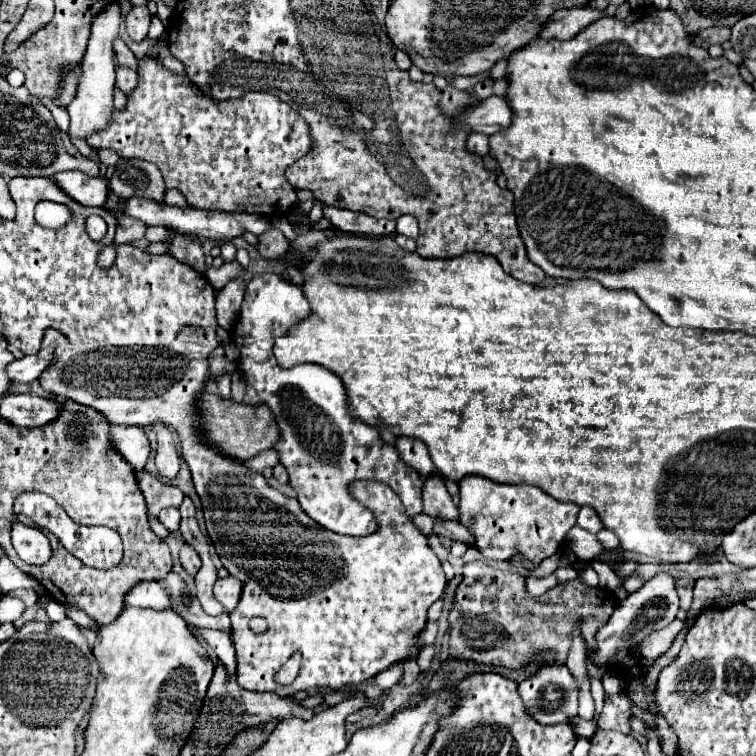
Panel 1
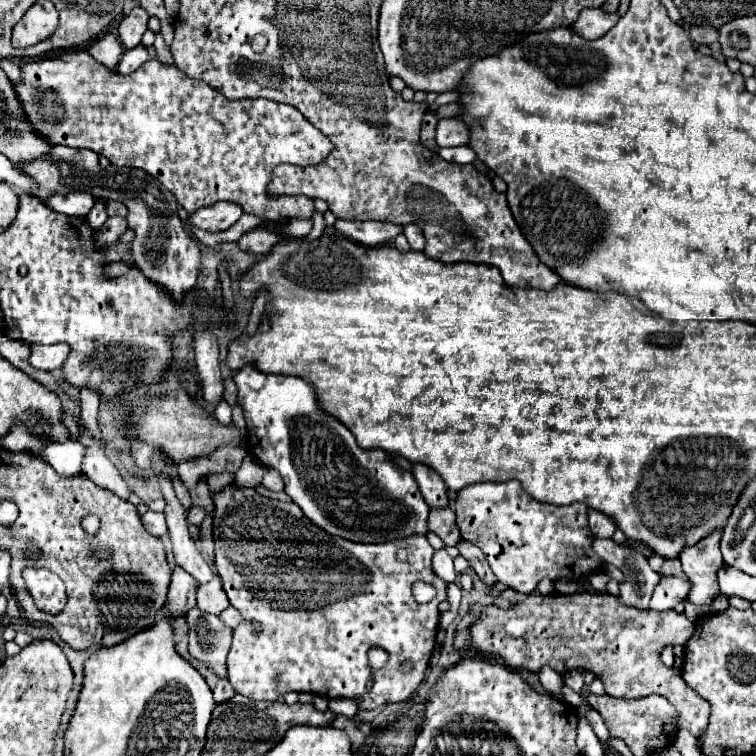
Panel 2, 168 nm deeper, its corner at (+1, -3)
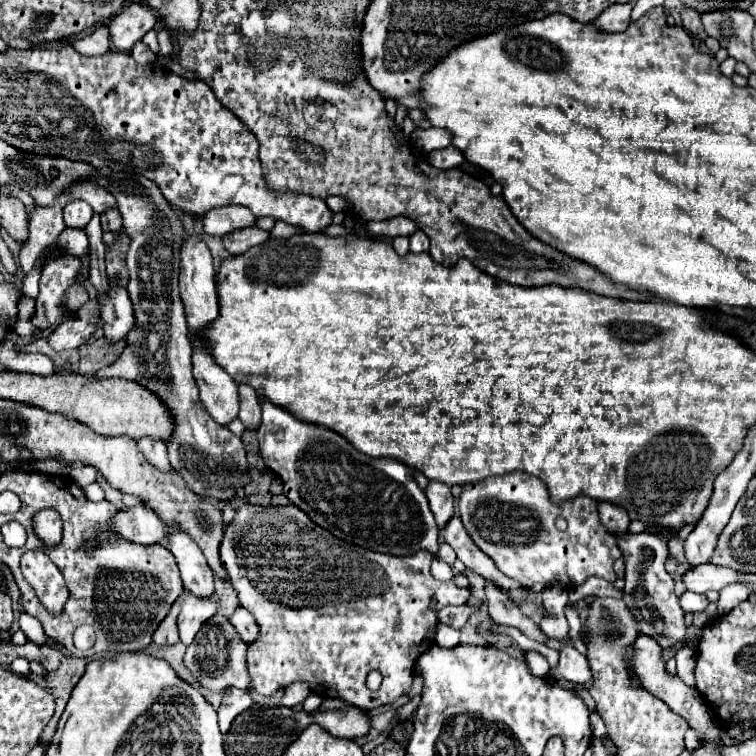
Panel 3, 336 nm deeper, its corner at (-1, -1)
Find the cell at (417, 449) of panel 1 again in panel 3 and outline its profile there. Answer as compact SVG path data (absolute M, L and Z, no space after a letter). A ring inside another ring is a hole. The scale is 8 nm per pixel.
M430 481L430 485L426 487L426 497L430 501L430 509L436 517L436 523L442 529L446 521L454 515L454 497L450 493L450 487L440 481Z

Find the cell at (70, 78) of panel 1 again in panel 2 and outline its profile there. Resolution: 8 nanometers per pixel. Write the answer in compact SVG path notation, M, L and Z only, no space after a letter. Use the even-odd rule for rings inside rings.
M84 49L60 51L32 59L20 65L20 71L22 77L14 83L14 89L18 89L22 111L26 119L30 119L34 131L44 135L44 139L50 139L50 145L90 149L104 155L112 165L142 169L172 191L188 213L218 201L232 201L238 203L244 213L256 215L264 221L312 219L314 201L310 197L272 199L266 195L266 181L270 179L274 165L292 163L308 167L324 161L332 151L332 143L312 123L308 123L296 107L268 99L230 101L208 83L190 79L178 71L178 67L162 65L156 59L150 59L128 77L118 75L118 71L104 67Z

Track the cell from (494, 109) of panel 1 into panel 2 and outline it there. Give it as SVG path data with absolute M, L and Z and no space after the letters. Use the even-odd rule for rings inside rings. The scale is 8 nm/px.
M442 119L436 127L436 143L440 147L456 147L468 143L468 127L458 119Z

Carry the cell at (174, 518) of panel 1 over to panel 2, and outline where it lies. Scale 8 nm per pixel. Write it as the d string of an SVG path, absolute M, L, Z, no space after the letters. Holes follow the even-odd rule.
M146 511L144 515L140 515L140 519L142 519L142 525L146 527L146 531L148 531L150 535L154 535L154 537L162 537L162 535L168 533L168 531L166 531L166 519L164 519L162 513Z

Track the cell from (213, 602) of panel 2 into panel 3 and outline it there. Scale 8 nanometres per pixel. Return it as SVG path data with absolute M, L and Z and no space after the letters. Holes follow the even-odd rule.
M212 593L208 597L196 597L196 595L188 595L182 611L178 615L178 631L180 631L180 641L184 645L190 645L196 637L196 633L200 631L200 625L210 619L212 615L216 615L220 609L220 597L218 593Z

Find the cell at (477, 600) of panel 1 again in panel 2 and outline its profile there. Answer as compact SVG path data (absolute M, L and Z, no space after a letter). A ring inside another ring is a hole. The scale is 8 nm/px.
M574 593L574 595L528 595L534 599L524 599L524 603L504 611L496 605L488 605L480 619L474 621L470 627L472 631L472 647L476 647L484 655L498 655L504 659L506 665L512 669L526 667L534 673L542 665L554 667L560 675L564 675L570 669L586 669L594 673L598 679L602 679L606 693L612 697L624 697L624 699L638 699L648 697L652 693L666 697L678 711L678 727L688 729L692 735L702 735L706 731L710 705L706 699L702 699L696 691L692 691L678 669L668 669L660 661L660 653L668 645L686 645L686 641L694 635L694 623L684 615L676 611L638 611L634 607L626 607L618 597L614 595L598 595L598 593Z

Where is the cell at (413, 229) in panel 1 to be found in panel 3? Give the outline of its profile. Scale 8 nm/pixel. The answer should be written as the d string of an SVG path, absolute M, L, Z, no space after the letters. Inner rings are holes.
M420 229L410 235L410 251L412 251L412 253L428 251L428 237L426 237Z

